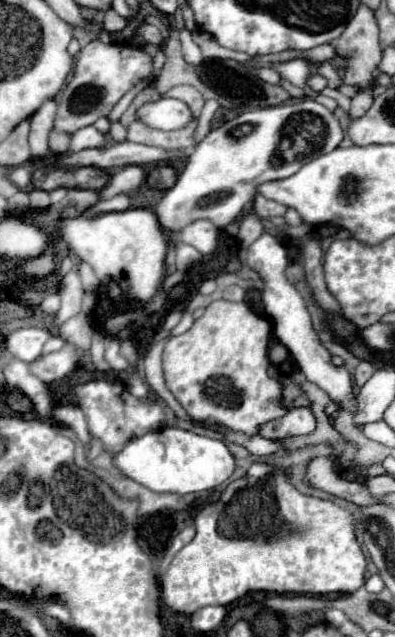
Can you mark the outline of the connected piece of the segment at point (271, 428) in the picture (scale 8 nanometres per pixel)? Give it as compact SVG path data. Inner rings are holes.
M308 407L290 409L282 419L270 421L260 427L260 435L268 439L286 439L286 437L298 437L314 433L316 429L316 417Z

